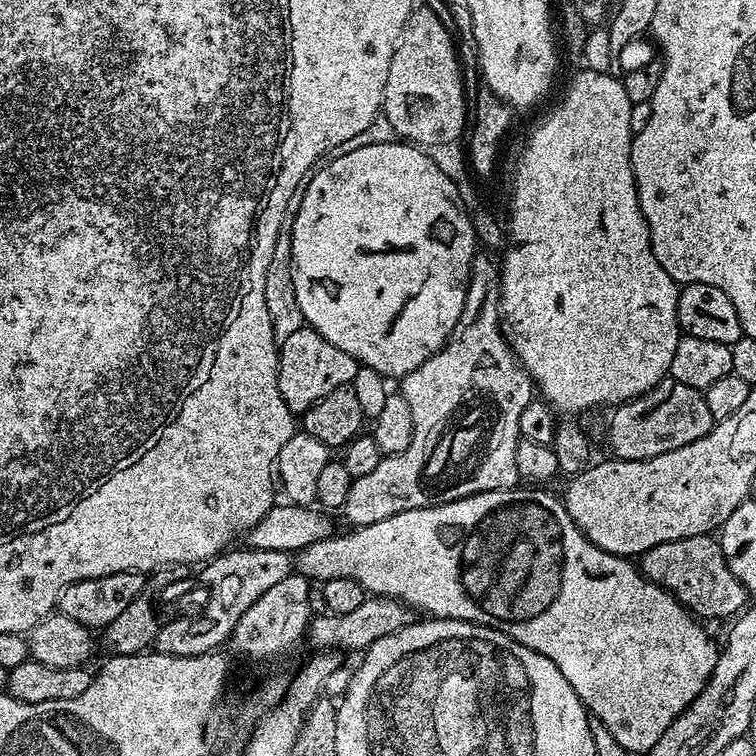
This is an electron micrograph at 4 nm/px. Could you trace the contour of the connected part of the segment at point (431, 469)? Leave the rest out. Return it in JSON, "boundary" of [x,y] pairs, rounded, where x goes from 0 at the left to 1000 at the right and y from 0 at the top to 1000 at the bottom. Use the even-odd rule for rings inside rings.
{"boundary":[[[635,331],[624,340],[616,399],[585,464],[563,474],[558,484],[542,489],[542,495],[528,504],[528,522],[537,526],[548,552],[548,579],[542,579],[542,590],[537,590],[532,601],[507,604],[484,632],[466,636],[463,655],[452,673],[462,694],[483,698],[537,675],[571,672],[577,667],[614,661],[634,651],[680,646],[689,639],[685,616],[680,616],[680,595],[690,579],[685,552],[706,528],[706,509],[667,444],[661,427],[661,356],[657,345],[644,337],[649,339]]]}

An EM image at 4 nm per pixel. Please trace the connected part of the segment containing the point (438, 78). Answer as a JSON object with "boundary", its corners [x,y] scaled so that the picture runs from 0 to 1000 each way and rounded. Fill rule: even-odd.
{"boundary":[[[546,9],[508,104],[505,152],[521,167],[530,187],[550,193],[598,190],[608,179],[615,179],[622,143],[614,139],[614,101],[608,97],[608,79],[597,46],[574,13]]]}

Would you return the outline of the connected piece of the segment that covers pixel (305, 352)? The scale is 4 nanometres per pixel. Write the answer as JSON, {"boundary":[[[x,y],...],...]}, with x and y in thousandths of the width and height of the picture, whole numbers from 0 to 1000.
{"boundary":[[[406,431],[389,437],[384,447],[369,451],[368,464],[368,516],[389,548],[410,542],[410,537],[421,532],[421,526],[431,526],[437,516],[464,508],[478,485],[467,471],[458,468],[458,463],[447,463],[442,452],[431,452],[426,442]]]}

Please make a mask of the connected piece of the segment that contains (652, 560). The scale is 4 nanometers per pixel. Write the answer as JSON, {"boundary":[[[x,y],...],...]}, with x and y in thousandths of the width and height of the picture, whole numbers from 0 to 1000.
{"boundary":[[[940,708],[876,717],[876,722],[865,722],[844,737],[844,750],[872,778],[888,783],[917,815],[933,821],[972,816],[984,810],[992,794],[981,770],[966,759],[951,713]]]}

